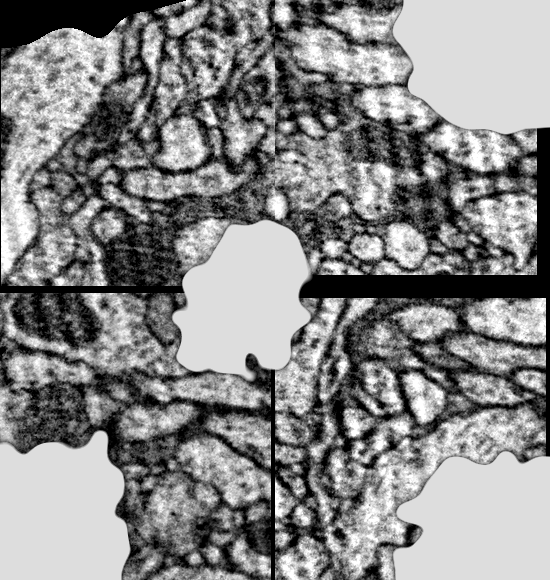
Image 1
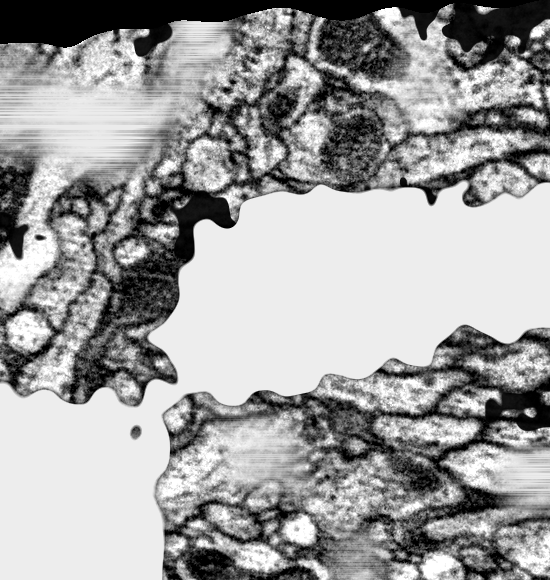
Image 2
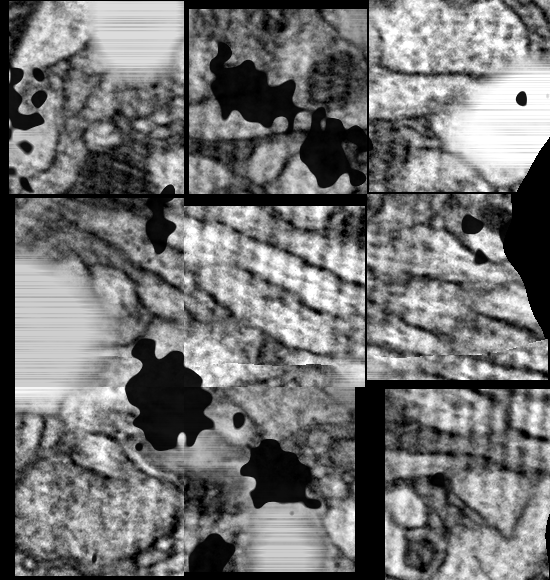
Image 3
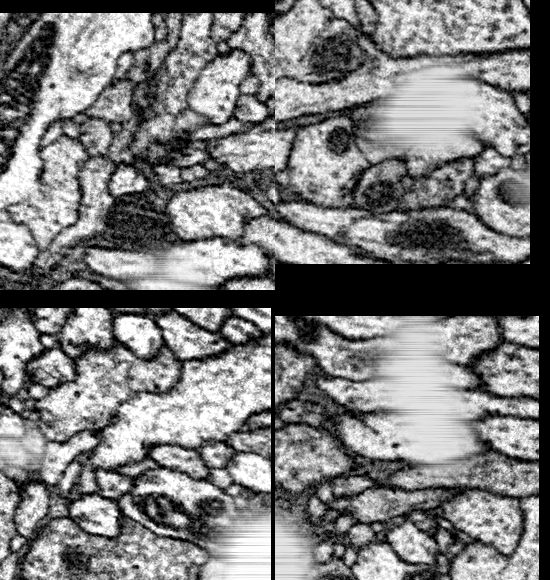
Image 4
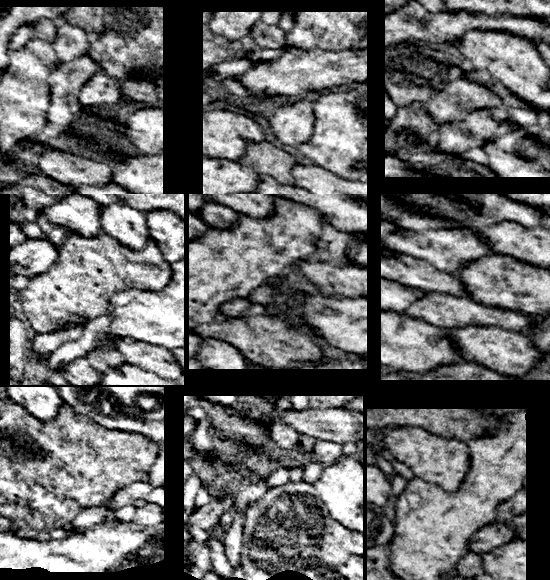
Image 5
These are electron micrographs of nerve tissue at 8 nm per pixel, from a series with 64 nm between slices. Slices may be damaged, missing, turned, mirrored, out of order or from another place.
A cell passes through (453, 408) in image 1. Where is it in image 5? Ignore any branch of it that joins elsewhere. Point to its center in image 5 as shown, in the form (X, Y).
(89, 271)

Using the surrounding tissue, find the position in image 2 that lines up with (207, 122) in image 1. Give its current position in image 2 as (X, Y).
(229, 151)

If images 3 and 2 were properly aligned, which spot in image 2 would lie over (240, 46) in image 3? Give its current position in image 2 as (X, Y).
(254, 128)

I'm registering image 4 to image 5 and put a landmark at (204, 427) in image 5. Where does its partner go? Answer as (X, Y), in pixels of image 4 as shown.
(239, 509)

